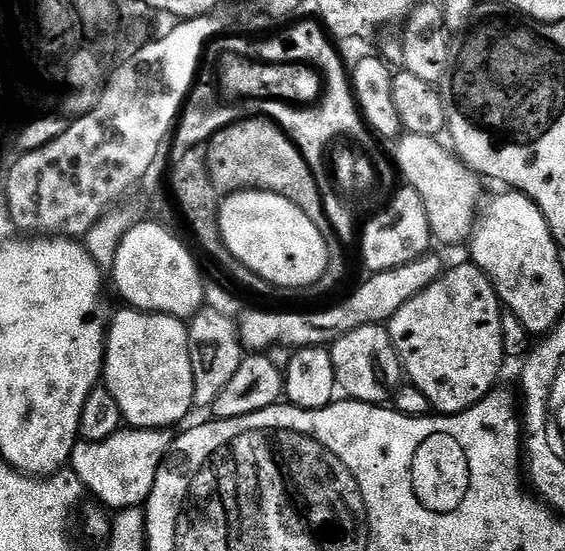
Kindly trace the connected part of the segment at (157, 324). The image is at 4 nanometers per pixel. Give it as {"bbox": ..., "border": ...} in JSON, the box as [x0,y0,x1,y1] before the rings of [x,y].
{"bbox":[104,309,194,429],"border":[[[122,309],[126,311],[118,311],[114,315],[114,320],[108,323],[106,332],[106,349],[104,352],[104,387],[110,391],[112,397],[115,398],[116,405],[122,414],[123,420],[131,428],[140,427],[157,427],[159,429],[173,428],[173,423],[178,423],[185,417],[194,407],[194,382],[192,381],[192,361],[188,353],[188,333],[186,332],[187,324],[176,315],[159,315],[149,311],[139,311],[137,309]]]}

